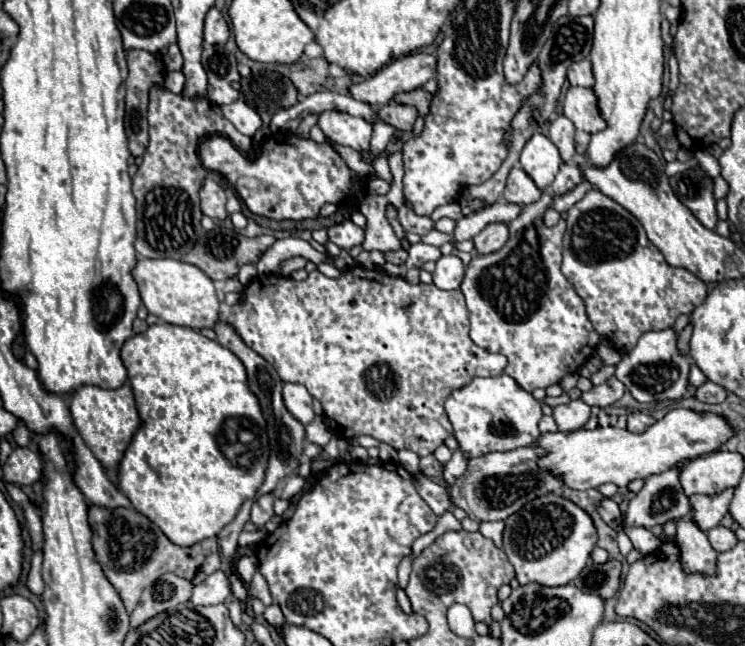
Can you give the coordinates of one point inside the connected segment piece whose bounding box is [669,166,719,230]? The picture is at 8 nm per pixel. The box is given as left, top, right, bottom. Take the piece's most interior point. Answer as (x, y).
(694, 187)

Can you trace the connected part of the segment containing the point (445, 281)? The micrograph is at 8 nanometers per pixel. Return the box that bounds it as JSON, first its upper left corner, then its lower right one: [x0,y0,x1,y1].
[433,254,465,290]

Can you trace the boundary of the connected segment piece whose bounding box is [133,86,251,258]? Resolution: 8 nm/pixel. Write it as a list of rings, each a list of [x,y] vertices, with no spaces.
[[[153,86],[149,92],[149,146],[143,154],[143,162],[133,178],[133,194],[137,198],[137,240],[135,250],[137,254],[145,258],[181,258],[185,256],[203,234],[201,226],[201,208],[199,208],[199,188],[203,178],[207,176],[207,170],[203,168],[197,146],[201,138],[211,134],[223,134],[227,136],[239,150],[251,148],[251,138],[237,132],[237,128],[221,114],[221,108],[209,98],[185,98],[183,94],[173,94],[165,86]]]

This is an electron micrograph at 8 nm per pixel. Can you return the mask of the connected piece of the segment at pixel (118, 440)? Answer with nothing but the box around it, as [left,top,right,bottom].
[71,384,139,470]

